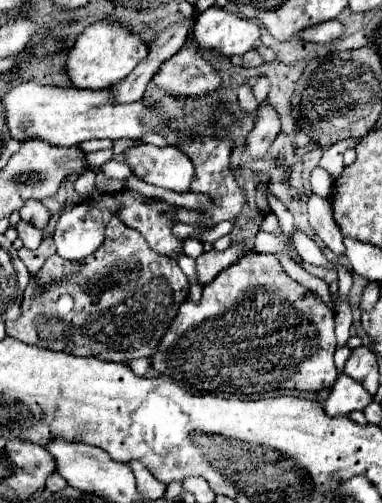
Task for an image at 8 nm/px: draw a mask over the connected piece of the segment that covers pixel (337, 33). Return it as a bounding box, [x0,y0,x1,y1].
[298,20,344,44]

